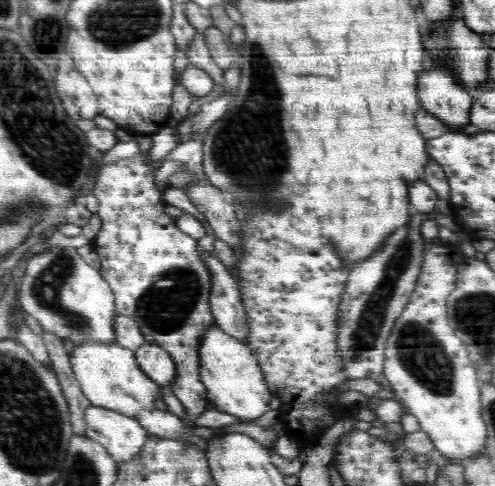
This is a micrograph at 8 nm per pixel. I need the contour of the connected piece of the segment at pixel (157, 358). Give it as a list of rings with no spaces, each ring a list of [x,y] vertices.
[[[144,342],[135,352],[140,369],[159,385],[168,385],[174,381],[176,363],[170,353],[156,343]]]

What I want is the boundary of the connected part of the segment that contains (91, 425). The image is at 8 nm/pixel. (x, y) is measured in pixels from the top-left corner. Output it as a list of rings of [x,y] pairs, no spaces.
[[[90,406],[85,419],[85,435],[106,448],[116,464],[132,460],[150,436],[138,418],[103,407]]]

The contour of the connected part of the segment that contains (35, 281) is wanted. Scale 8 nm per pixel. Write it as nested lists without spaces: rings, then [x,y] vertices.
[[[51,247],[30,258],[23,276],[18,305],[30,314],[43,330],[62,340],[71,340],[75,347],[97,340],[103,344],[116,343],[115,296],[108,281],[92,268],[74,247]]]

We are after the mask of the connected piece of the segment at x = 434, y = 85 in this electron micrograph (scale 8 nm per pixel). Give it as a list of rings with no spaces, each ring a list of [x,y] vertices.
[[[424,70],[417,83],[422,108],[443,122],[452,133],[463,132],[471,124],[472,95],[468,94],[451,72]]]

